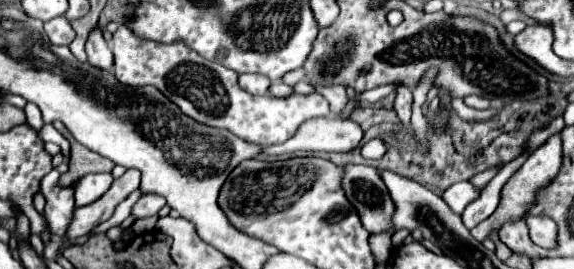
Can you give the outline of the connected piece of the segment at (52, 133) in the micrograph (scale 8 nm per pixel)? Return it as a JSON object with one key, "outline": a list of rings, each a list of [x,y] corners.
{"outline":[[[45,125],[45,127],[39,131],[39,135],[41,135],[43,141],[53,141],[53,143],[57,143],[57,145],[61,147],[65,159],[69,159],[69,141],[67,141],[53,125]]]}

